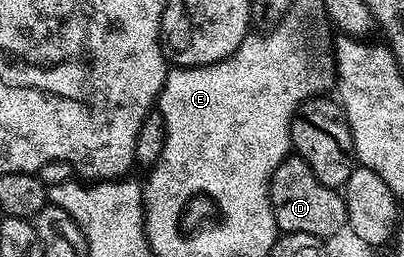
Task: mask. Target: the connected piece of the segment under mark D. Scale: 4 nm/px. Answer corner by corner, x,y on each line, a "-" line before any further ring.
289,155
276,168
270,179
268,198
274,211
276,228
281,234
305,233
321,239
327,239
346,225
348,212
344,206
344,198
335,189
327,189
310,171
310,167
302,158

